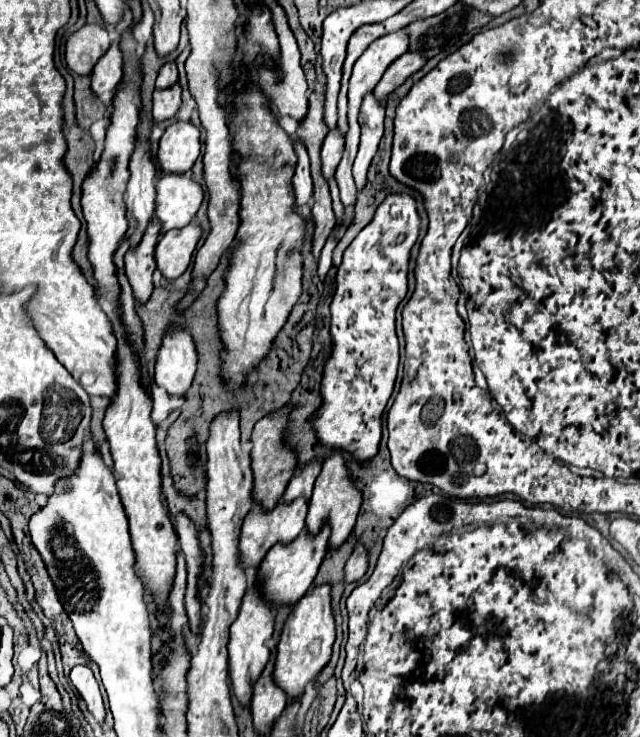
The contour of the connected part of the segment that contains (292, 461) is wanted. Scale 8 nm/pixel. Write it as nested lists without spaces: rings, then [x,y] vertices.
[[[288,407],[274,411],[272,415],[266,415],[264,419],[260,419],[254,425],[250,443],[250,457],[252,457],[252,473],[254,473],[254,491],[252,491],[252,501],[254,505],[262,507],[264,511],[274,509],[278,505],[278,501],[282,499],[282,493],[290,481],[290,477],[294,475],[294,467],[296,467],[296,455],[284,447],[282,439],[284,439],[284,427],[288,421]]]

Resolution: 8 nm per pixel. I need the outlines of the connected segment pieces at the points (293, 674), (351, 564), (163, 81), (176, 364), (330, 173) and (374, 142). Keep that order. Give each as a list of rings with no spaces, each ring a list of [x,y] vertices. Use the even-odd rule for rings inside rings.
[[[330,585],[314,587],[308,595],[304,595],[296,603],[278,643],[278,653],[274,661],[274,679],[276,685],[280,685],[282,691],[286,693],[288,701],[300,699],[306,691],[306,685],[318,679],[320,671],[328,665],[332,657],[334,639],[336,633],[334,633],[332,609],[330,609]]]
[[[356,545],[344,565],[344,585],[358,581],[368,569],[368,553],[362,545]]]
[[[166,63],[162,69],[160,69],[160,75],[156,79],[156,89],[160,87],[172,87],[172,83],[178,83],[178,69],[176,69],[176,63]]]
[[[186,329],[168,331],[156,357],[156,383],[172,397],[184,397],[196,371],[196,347]]]
[[[330,131],[322,143],[322,175],[326,181],[330,181],[336,173],[336,167],[340,163],[344,151],[344,135],[340,135],[338,131]]]
[[[372,93],[364,97],[362,109],[360,109],[360,127],[362,127],[360,149],[354,161],[354,179],[356,179],[358,191],[362,191],[366,185],[368,167],[378,151],[378,141],[384,133],[384,107],[378,105]]]

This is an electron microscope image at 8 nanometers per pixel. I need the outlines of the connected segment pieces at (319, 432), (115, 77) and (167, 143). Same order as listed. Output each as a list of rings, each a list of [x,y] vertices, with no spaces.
[[[392,193],[376,209],[372,221],[356,235],[350,247],[344,251],[342,265],[336,275],[336,293],[330,305],[330,341],[332,351],[322,371],[320,397],[322,403],[314,411],[310,423],[314,425],[316,439],[328,449],[340,449],[352,455],[354,461],[372,459],[382,439],[382,411],[394,391],[400,347],[396,337],[396,309],[408,293],[408,267],[410,251],[420,235],[420,215],[416,199],[406,193]]]
[[[112,41],[110,49],[102,55],[92,71],[92,91],[98,97],[108,97],[114,93],[118,83],[122,81],[122,53],[118,49],[118,41]]]
[[[176,121],[172,123],[158,147],[158,167],[168,175],[184,175],[192,169],[194,161],[200,155],[200,131],[192,123]]]

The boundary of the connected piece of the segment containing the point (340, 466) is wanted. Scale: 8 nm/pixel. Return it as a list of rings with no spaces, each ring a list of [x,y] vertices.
[[[334,453],[330,459],[324,461],[322,465],[322,473],[316,479],[314,485],[314,493],[310,497],[310,505],[308,505],[308,515],[306,515],[306,531],[310,535],[320,533],[320,529],[324,525],[330,527],[330,541],[328,541],[328,549],[338,549],[352,533],[354,523],[356,523],[356,515],[360,509],[362,497],[360,491],[354,487],[346,467],[344,467],[344,459],[340,453]]]

